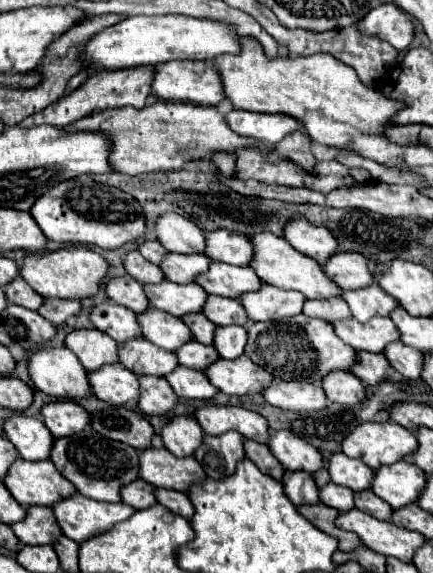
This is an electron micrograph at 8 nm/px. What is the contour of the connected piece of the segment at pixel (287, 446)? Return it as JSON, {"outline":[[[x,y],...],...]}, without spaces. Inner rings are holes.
{"outline":[[[275,431],[269,435],[267,447],[279,459],[279,463],[289,471],[313,473],[323,467],[323,457],[315,447],[291,431]]]}

